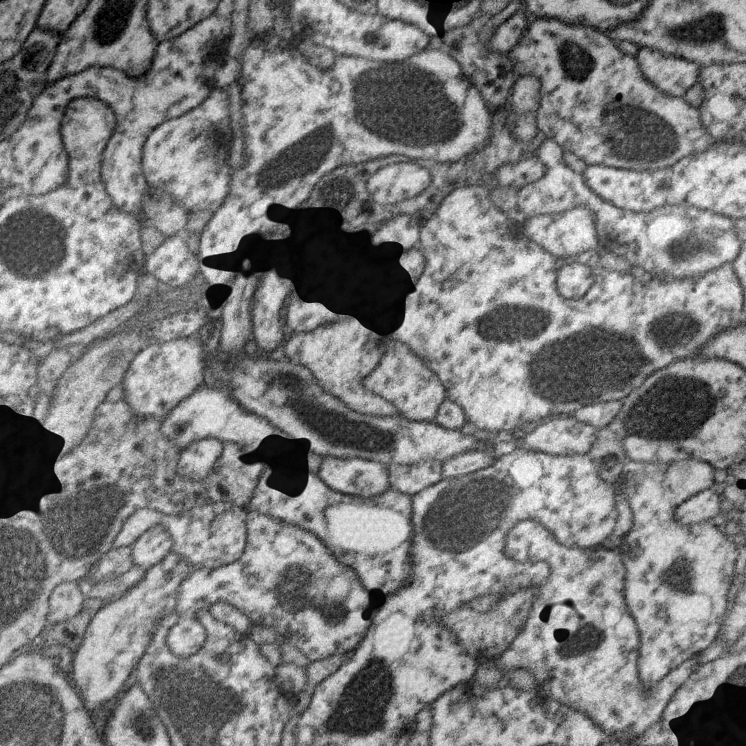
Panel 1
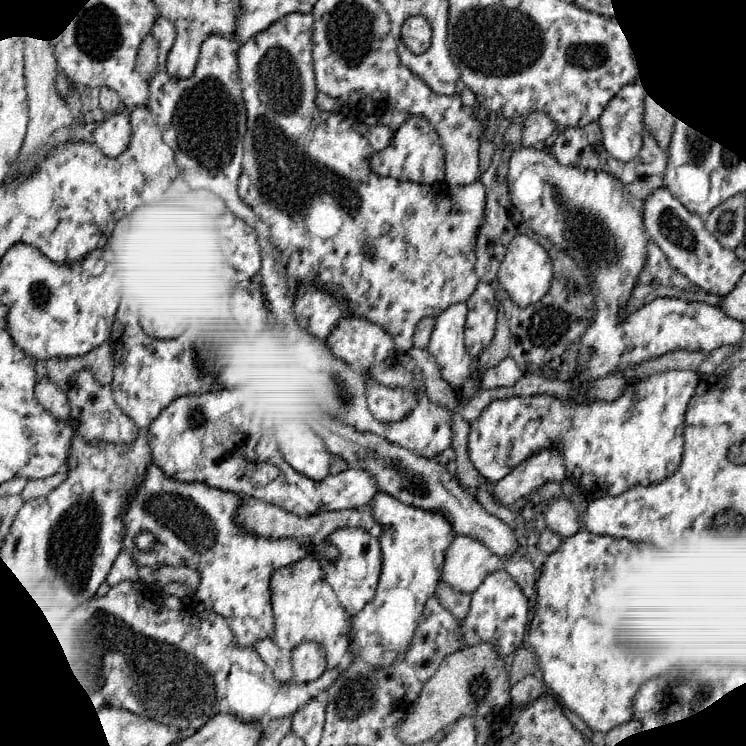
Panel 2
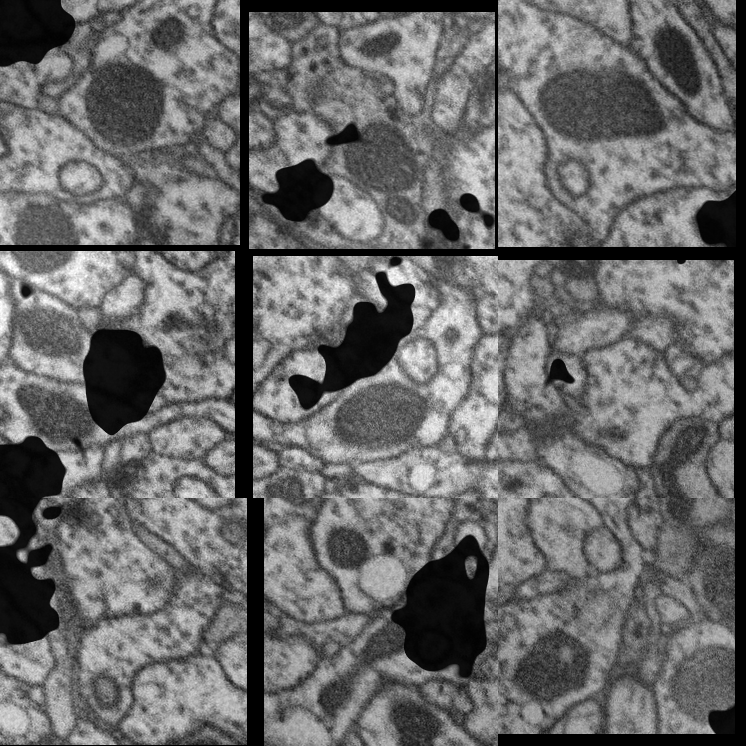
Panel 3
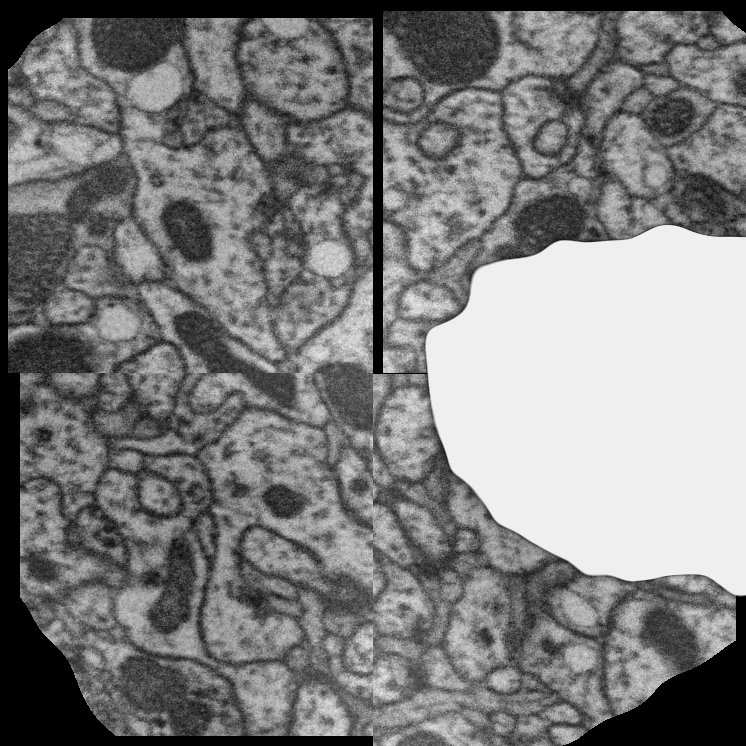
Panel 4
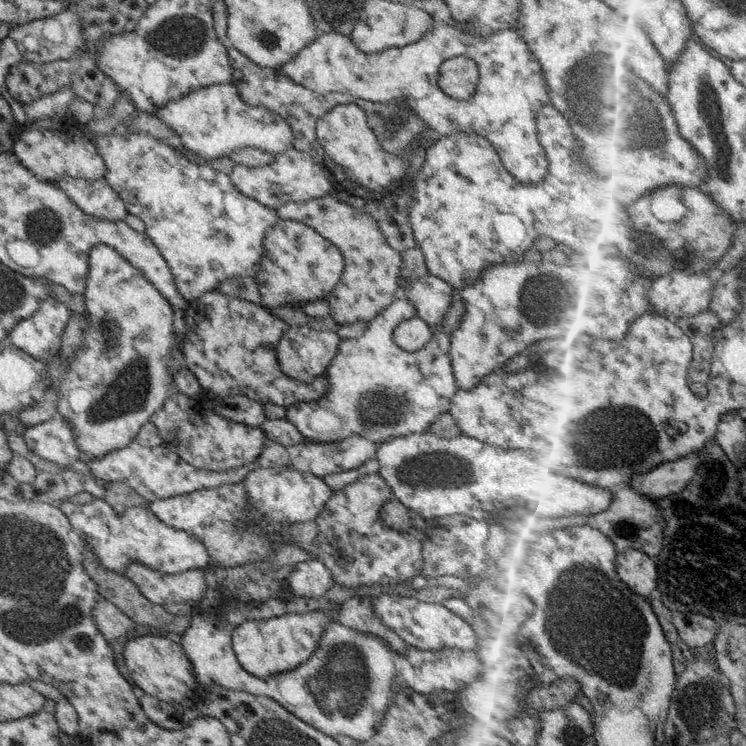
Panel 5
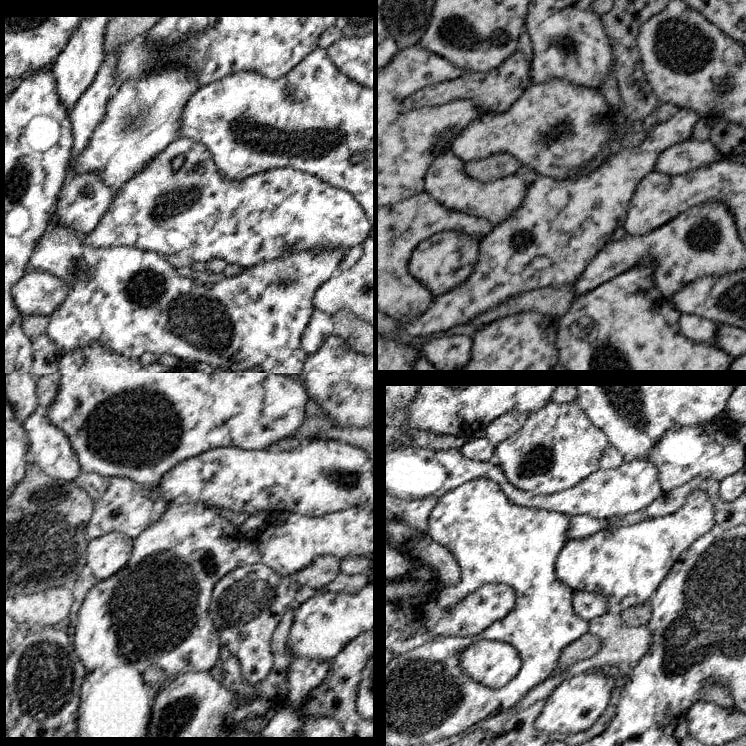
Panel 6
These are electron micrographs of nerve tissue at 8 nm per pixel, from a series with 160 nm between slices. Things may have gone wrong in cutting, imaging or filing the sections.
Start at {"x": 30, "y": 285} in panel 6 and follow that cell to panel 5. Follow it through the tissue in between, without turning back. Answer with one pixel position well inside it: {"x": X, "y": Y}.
{"x": 676, "y": 295}

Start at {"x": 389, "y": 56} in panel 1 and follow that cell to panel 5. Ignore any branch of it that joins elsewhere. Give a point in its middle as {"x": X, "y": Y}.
{"x": 383, "y": 25}

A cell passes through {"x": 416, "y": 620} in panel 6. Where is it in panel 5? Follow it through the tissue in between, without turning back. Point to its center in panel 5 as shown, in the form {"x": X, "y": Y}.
{"x": 422, "y": 626}

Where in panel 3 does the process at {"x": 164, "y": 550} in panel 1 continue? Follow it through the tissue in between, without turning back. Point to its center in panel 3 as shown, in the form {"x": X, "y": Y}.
{"x": 600, "y": 549}

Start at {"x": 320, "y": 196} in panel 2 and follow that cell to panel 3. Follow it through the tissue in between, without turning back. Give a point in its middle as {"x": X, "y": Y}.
{"x": 289, "y": 294}

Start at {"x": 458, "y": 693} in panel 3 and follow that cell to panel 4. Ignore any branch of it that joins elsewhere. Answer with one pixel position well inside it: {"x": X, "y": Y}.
{"x": 98, "y": 535}

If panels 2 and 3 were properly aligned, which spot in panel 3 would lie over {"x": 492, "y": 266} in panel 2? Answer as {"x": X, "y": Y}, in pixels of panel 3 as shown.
{"x": 326, "y": 230}

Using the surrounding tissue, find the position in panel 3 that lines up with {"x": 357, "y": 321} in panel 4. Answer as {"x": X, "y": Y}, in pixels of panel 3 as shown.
{"x": 444, "y": 355}

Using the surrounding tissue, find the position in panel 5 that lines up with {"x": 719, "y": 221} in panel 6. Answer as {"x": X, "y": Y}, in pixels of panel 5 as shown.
{"x": 32, "y": 216}

